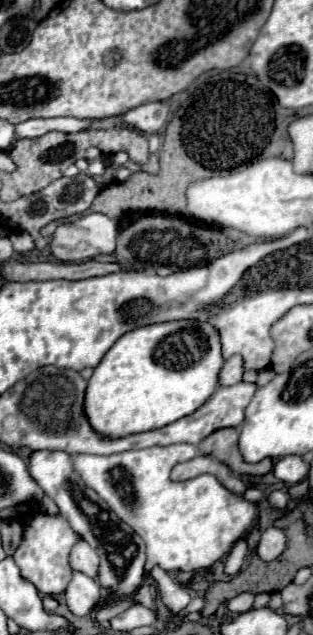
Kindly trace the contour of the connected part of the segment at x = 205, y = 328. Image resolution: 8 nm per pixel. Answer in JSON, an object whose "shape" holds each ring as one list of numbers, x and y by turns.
{"shape":[[181,319,137,327,119,337,119,341,105,353,103,361,93,369,85,393,85,413,89,413,93,429,97,429,97,433,109,433,109,437,125,437,129,433,165,427,197,411,215,393,223,363,219,331,211,323]]}

